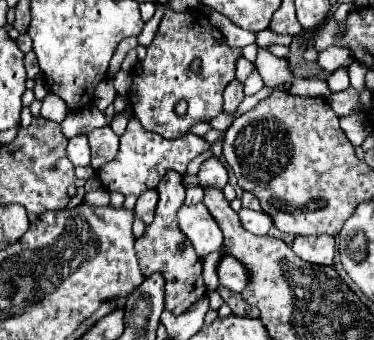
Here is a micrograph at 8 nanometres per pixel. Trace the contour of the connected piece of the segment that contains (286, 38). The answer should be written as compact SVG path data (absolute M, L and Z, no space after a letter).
M265 29L255 33L256 44L259 47L267 49L270 45L278 44L289 47L292 42L292 37L289 35L281 35L274 33L271 29Z

